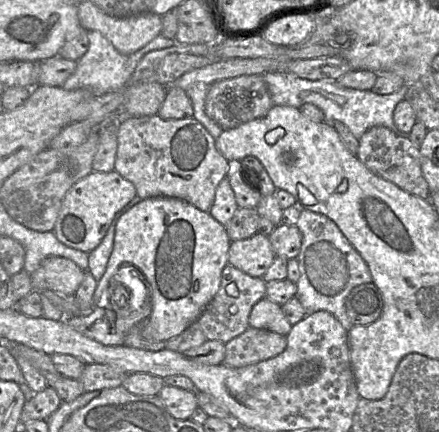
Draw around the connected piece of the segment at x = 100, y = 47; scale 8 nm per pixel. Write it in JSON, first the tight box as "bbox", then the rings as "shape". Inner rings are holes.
{"bbox":[62,31,176,95],"shape":[[[88,31],[89,48],[86,53],[77,60],[74,73],[62,85],[65,90],[87,89],[93,95],[102,95],[108,92],[123,90],[142,57],[156,49],[166,49],[176,44],[175,39],[170,39],[159,34],[148,44],[132,54],[121,54],[112,43],[99,31]]]}

